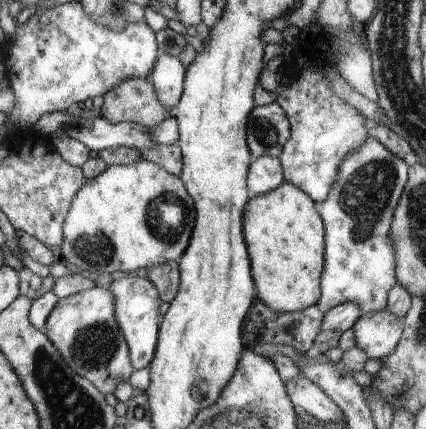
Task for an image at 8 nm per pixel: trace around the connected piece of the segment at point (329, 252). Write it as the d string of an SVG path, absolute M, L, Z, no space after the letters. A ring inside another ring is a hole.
M373 135L339 163L337 178L331 185L327 200L316 203L325 231L324 263L320 274L320 297L317 306L326 313L338 304L355 303L363 313L386 308L389 290L397 283L396 256L390 241L395 208L399 204L409 165L389 152Z

